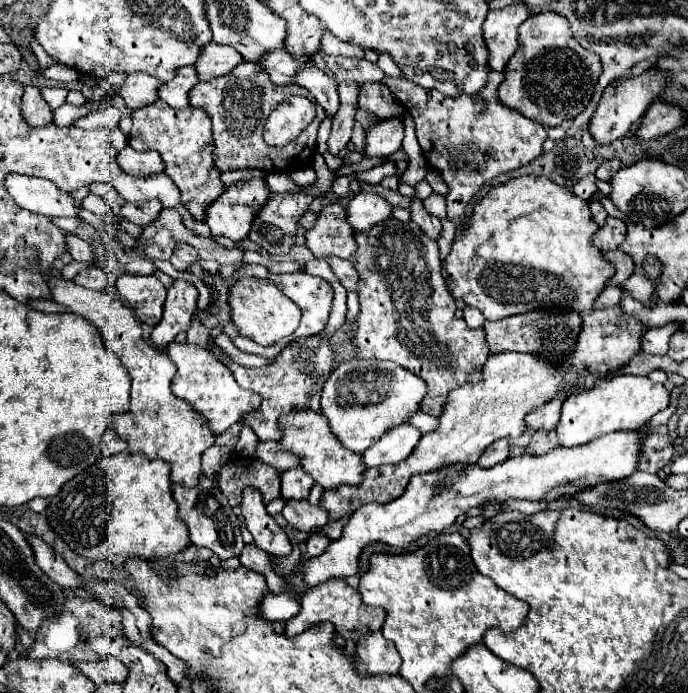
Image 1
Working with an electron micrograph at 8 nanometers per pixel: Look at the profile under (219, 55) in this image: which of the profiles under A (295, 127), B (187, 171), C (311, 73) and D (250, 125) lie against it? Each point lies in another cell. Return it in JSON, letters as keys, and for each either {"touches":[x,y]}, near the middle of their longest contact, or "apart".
{"A":"apart","B":"apart","C":"apart","D":{"touches":[222,74]}}

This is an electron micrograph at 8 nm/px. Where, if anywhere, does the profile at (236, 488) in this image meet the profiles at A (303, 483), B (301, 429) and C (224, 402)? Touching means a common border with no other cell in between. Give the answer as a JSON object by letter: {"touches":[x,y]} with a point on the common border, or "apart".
{"A":{"touches":[280,483]},"B":"apart","C":"apart"}

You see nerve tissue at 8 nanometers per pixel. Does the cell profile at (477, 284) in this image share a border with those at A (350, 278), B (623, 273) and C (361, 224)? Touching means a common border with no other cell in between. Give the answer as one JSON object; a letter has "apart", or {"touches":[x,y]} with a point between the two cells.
{"A":"apart","B":{"touches":[613,266]},"C":"apart"}

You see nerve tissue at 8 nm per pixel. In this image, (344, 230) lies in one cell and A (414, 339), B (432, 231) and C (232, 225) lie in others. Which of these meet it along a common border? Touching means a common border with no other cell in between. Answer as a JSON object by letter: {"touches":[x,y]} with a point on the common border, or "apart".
{"A":{"touches":[356,245]},"B":"apart","C":"apart"}

